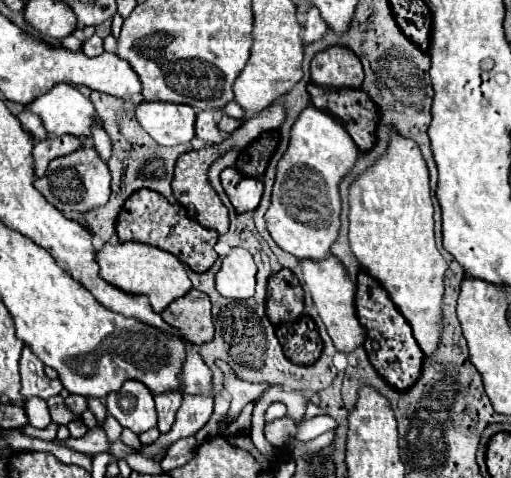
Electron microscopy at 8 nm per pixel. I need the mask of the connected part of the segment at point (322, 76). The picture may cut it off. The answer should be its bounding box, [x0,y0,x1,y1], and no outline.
[311,46,363,90]

